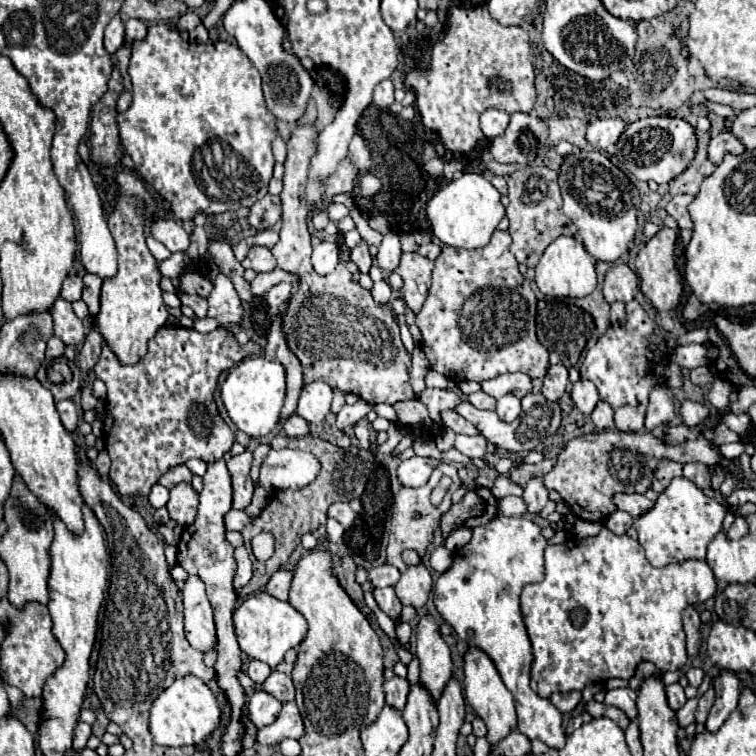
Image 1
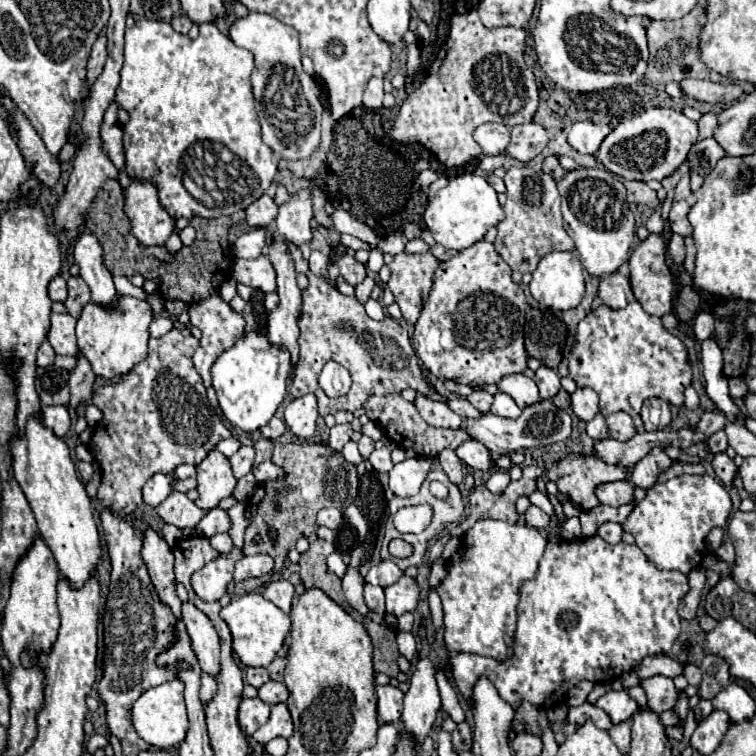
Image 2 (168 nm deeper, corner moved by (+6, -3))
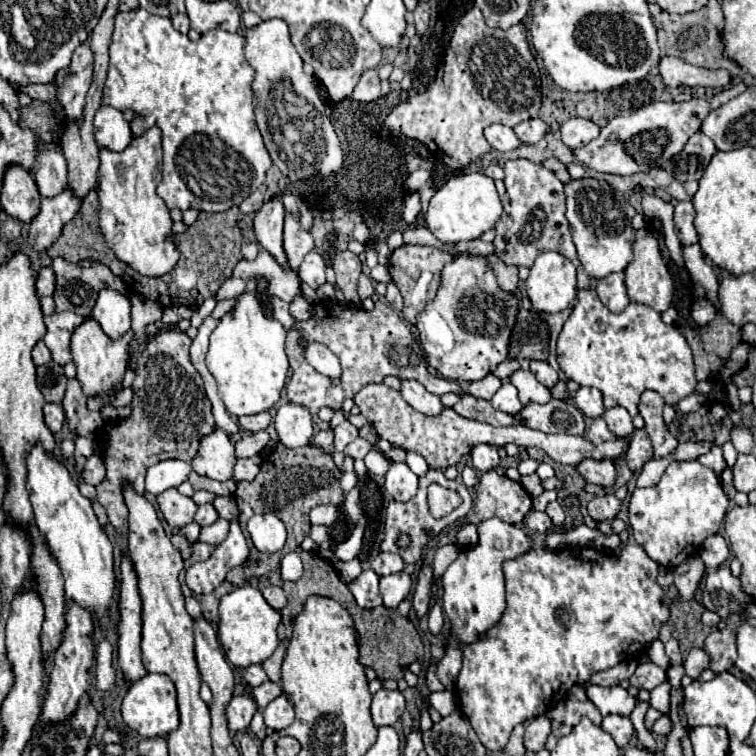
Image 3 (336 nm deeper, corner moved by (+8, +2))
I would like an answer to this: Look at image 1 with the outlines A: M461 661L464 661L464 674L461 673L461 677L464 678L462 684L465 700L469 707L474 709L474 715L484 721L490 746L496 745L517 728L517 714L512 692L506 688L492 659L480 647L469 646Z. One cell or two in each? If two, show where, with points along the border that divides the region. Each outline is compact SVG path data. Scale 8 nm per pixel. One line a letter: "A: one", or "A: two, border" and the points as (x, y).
A: one

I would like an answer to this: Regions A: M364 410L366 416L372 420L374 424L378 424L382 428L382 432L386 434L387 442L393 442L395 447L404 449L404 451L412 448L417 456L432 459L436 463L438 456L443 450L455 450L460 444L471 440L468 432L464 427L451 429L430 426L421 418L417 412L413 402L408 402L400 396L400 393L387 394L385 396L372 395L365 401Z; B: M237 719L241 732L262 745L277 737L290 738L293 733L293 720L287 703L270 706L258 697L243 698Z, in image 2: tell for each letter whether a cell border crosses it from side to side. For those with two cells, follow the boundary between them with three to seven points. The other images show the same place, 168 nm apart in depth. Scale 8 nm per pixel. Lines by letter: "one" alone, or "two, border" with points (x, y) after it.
A: one
B: two, border (271, 706), (267, 720), (251, 734), (251, 737)

